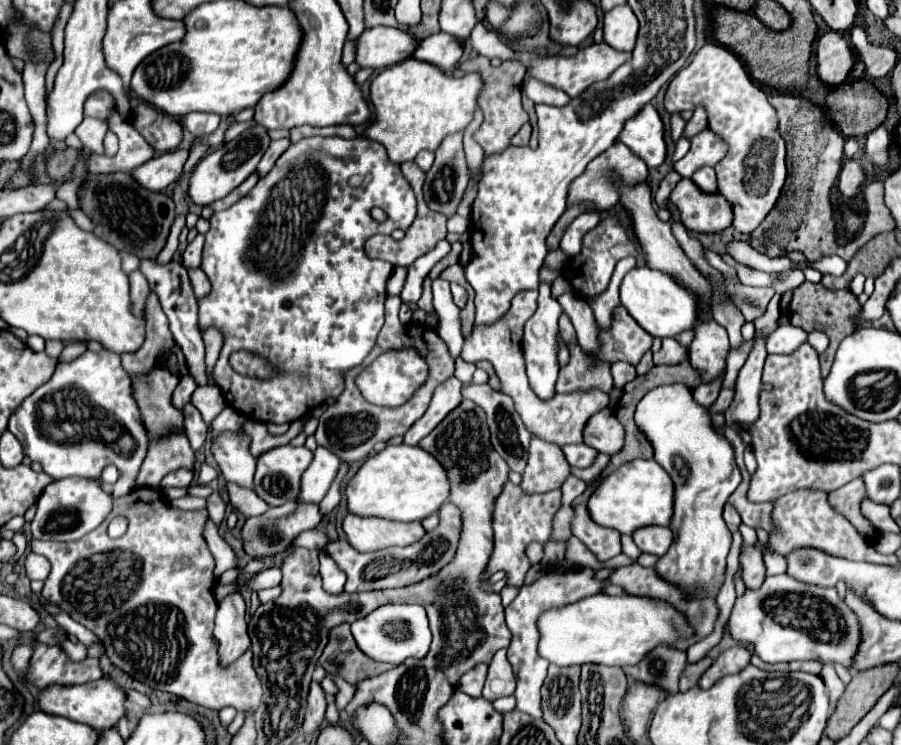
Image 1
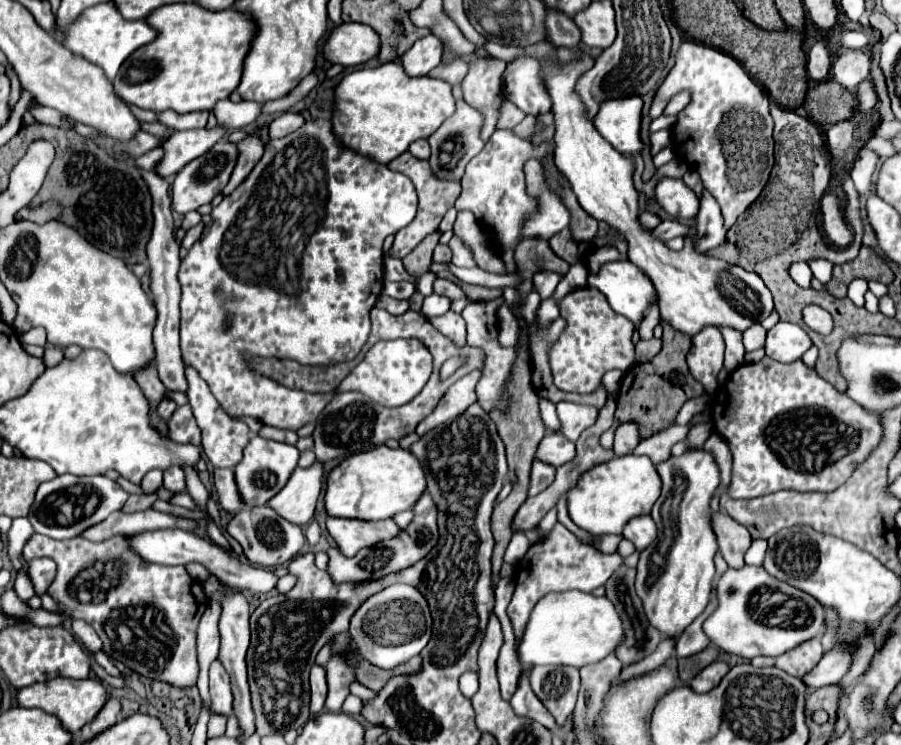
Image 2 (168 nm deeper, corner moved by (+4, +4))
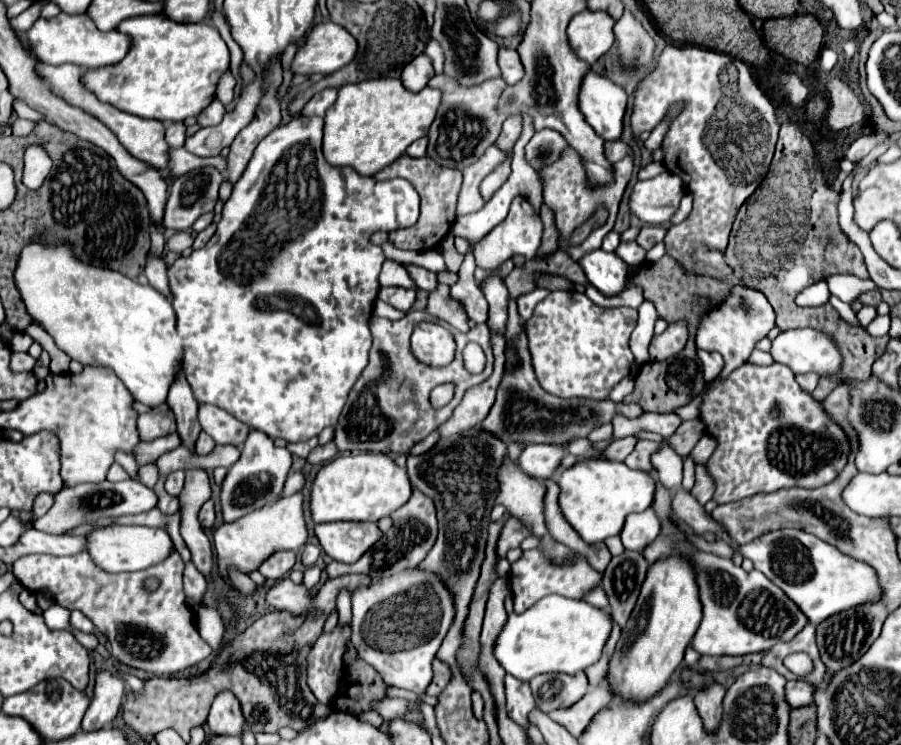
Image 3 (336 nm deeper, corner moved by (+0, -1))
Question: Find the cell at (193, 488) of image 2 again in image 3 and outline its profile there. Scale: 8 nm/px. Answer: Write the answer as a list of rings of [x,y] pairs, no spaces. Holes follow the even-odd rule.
[[[208,500],[202,510],[200,510],[200,524],[204,528],[212,528],[214,526],[214,520],[216,520],[216,514],[214,514],[214,502]]]

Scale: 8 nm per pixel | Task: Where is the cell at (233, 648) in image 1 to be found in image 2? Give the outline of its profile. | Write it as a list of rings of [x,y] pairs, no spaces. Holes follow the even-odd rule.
[[[218,659],[212,661],[210,665],[210,697],[212,697],[212,713],[222,713],[222,715],[232,713],[230,679]]]

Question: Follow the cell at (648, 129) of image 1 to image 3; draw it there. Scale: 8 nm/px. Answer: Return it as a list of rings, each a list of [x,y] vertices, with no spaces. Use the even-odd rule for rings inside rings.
[[[588,70],[578,92],[578,108],[584,120],[604,140],[616,140],[622,134],[622,118],[626,112],[626,92],[606,76]]]

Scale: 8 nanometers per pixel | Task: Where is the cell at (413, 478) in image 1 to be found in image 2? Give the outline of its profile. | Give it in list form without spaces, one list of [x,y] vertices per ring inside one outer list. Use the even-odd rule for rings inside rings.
[[[378,445],[370,451],[344,459],[328,475],[326,485],[326,511],[332,517],[354,517],[378,521],[408,511],[426,493],[426,473],[420,461],[408,449],[390,449]]]

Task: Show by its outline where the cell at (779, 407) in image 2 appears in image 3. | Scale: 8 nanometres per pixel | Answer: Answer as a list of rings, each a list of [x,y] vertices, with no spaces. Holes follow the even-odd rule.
[[[746,362],[742,368],[732,370],[726,378],[712,380],[700,396],[702,404],[698,408],[698,418],[704,424],[706,434],[716,440],[716,450],[706,462],[706,472],[716,484],[712,500],[718,504],[736,502],[760,492],[774,492],[788,486],[818,488],[828,480],[834,480],[834,476],[838,476],[838,472],[846,466],[850,450],[846,434],[826,416],[826,412],[822,412],[818,400],[800,390],[790,368],[782,364],[756,366]]]

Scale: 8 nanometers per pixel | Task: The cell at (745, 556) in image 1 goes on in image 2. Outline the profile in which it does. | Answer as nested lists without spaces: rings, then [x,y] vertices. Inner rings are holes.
[[[714,513],[712,525],[714,525],[714,533],[718,535],[720,553],[724,555],[726,563],[734,569],[742,569],[746,565],[744,555],[752,545],[752,537],[748,529],[736,523],[734,519],[730,519],[730,515],[726,513]]]

